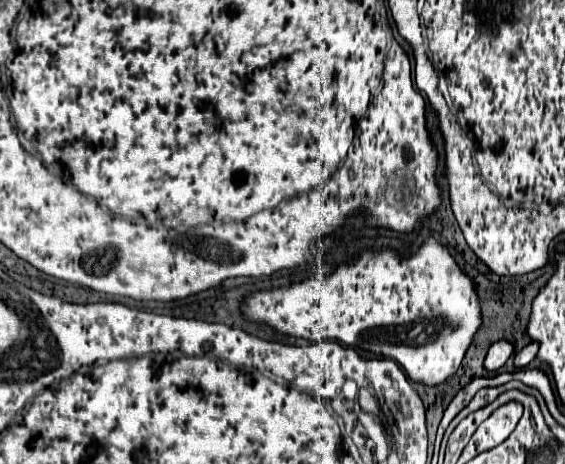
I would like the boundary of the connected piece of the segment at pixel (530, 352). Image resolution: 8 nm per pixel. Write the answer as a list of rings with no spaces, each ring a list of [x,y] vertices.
[[[538,343],[526,345],[522,351],[518,351],[518,353],[514,355],[514,367],[516,367],[516,369],[524,369],[524,367],[536,357],[536,353],[538,353]]]

